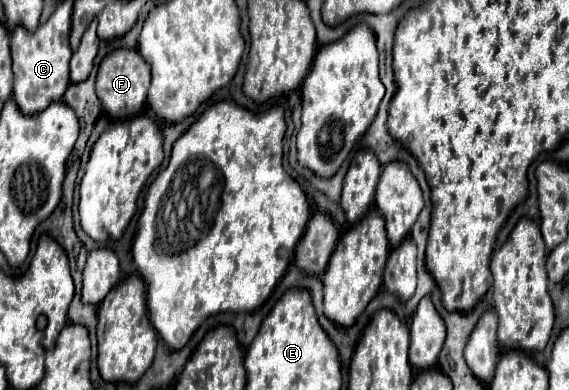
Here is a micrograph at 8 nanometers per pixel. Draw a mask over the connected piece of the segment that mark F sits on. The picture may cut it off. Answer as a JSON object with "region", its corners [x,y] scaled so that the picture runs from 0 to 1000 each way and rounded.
{"region":[[[207,123],[193,133],[172,169],[169,241],[179,262],[179,277],[200,303],[228,303],[243,292],[243,282],[257,256],[260,221],[264,221],[264,174],[236,123]]]}

